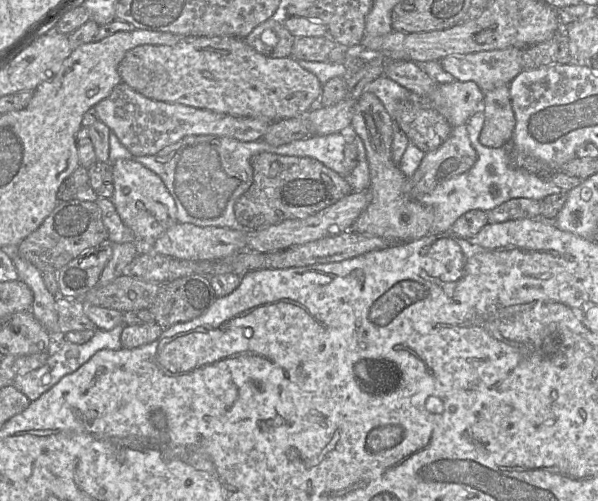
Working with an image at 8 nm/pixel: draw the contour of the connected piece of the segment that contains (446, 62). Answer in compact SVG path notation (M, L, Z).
M516 47L449 55L439 62L456 81L473 81L486 93L509 84L521 71L522 50Z

